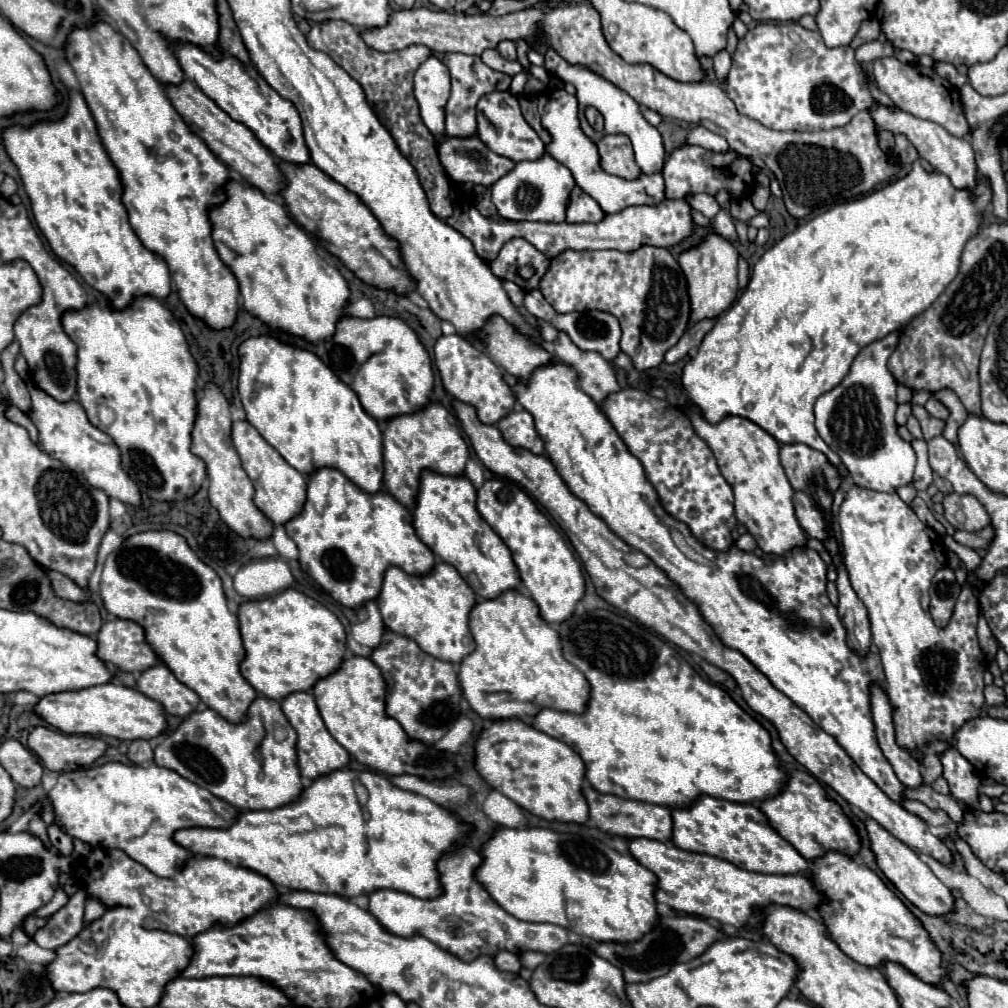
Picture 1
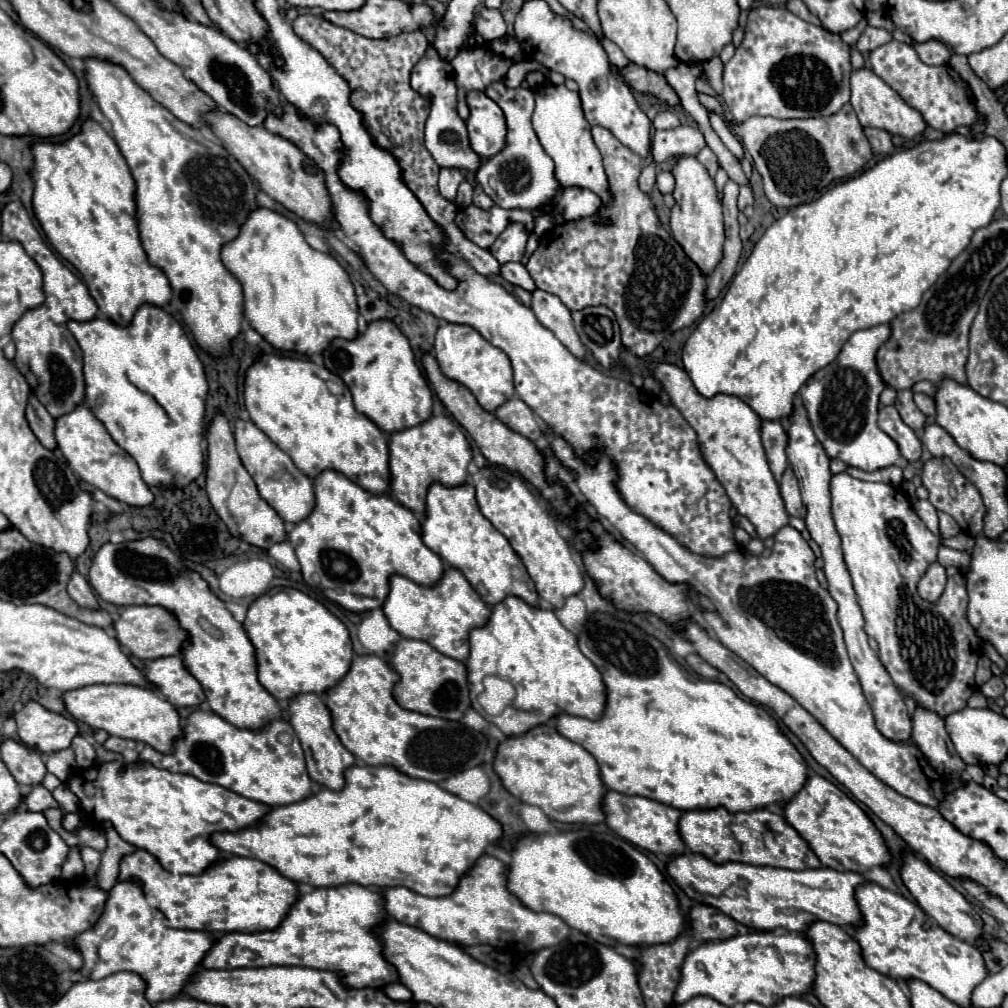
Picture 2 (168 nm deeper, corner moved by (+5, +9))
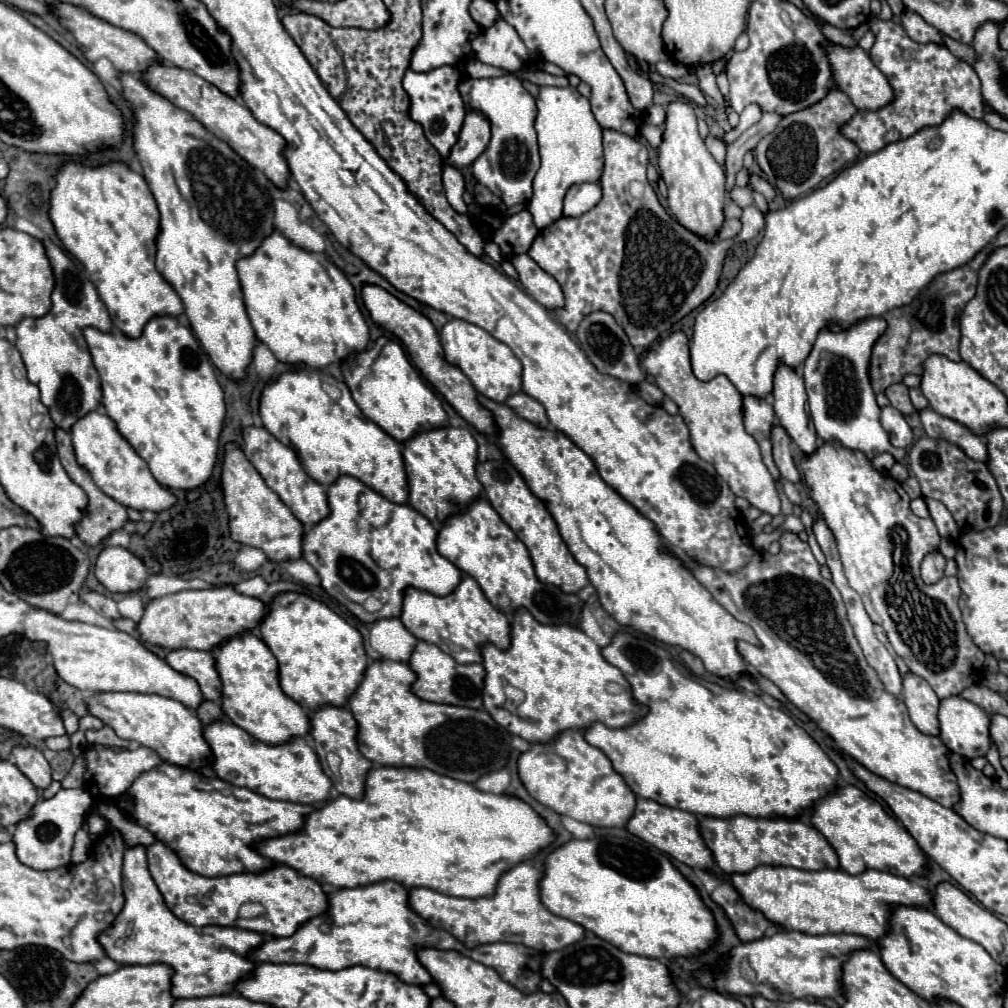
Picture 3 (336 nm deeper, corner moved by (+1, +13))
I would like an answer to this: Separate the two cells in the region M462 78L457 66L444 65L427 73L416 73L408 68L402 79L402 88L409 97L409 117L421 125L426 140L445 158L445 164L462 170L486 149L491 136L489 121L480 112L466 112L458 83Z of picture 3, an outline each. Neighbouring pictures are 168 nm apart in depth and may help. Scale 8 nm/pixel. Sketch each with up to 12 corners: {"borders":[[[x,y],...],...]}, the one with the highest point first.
{"borders":[[[457,66],[408,68],[410,119],[443,158],[467,113]],[[467,112],[445,164],[472,166],[486,149],[489,121]]]}

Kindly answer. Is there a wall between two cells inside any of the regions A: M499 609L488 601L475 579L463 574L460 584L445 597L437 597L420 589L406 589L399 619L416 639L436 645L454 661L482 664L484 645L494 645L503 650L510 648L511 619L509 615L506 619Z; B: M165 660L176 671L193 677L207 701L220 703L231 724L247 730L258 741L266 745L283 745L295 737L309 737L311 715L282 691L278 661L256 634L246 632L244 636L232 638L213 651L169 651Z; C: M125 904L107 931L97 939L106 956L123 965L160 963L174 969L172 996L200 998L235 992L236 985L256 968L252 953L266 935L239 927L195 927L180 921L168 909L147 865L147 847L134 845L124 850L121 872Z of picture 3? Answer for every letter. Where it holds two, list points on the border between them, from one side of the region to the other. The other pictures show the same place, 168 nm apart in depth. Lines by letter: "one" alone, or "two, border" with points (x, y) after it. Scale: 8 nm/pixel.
A: one
B: two, border (213, 651), (216, 670), (221, 682), (220, 702)
C: one

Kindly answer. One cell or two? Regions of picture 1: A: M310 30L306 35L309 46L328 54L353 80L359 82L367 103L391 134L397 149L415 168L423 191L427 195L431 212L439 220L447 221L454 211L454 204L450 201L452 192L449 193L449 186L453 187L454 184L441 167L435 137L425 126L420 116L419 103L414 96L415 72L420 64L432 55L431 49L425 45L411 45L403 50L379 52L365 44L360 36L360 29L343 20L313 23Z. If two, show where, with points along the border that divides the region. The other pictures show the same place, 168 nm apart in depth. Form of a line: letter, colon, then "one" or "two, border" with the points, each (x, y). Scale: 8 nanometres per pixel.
A: one

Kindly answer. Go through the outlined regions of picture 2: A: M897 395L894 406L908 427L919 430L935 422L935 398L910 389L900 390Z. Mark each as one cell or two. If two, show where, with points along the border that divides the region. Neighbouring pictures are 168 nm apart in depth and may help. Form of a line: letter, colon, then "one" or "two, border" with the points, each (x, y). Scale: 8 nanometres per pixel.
A: two, border (914, 392), (912, 395), (913, 402), (926, 417), (927, 423)

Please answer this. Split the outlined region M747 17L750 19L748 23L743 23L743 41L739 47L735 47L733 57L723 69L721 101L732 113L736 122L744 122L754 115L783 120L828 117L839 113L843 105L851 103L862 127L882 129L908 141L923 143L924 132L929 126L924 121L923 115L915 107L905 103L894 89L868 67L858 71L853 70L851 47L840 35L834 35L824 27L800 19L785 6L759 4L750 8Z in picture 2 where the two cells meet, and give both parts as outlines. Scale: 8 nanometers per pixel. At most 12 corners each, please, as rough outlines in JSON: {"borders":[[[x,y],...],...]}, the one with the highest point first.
{"borders":[[[759,4],[723,69],[736,122],[828,117],[851,47]],[[868,67],[852,70],[862,127],[920,144],[923,115]]]}

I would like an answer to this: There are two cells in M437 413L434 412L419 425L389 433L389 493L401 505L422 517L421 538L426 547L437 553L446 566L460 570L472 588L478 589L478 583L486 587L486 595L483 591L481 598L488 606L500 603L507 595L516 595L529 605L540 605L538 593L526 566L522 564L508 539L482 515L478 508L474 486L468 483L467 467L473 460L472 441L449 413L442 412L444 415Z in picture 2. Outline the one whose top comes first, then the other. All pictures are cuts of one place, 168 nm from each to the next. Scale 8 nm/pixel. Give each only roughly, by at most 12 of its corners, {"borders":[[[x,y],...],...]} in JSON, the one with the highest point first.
{"borders":[[[449,413],[389,433],[389,493],[419,517],[432,483],[467,484]],[[472,484],[430,485],[421,538],[488,606],[540,605]]]}

